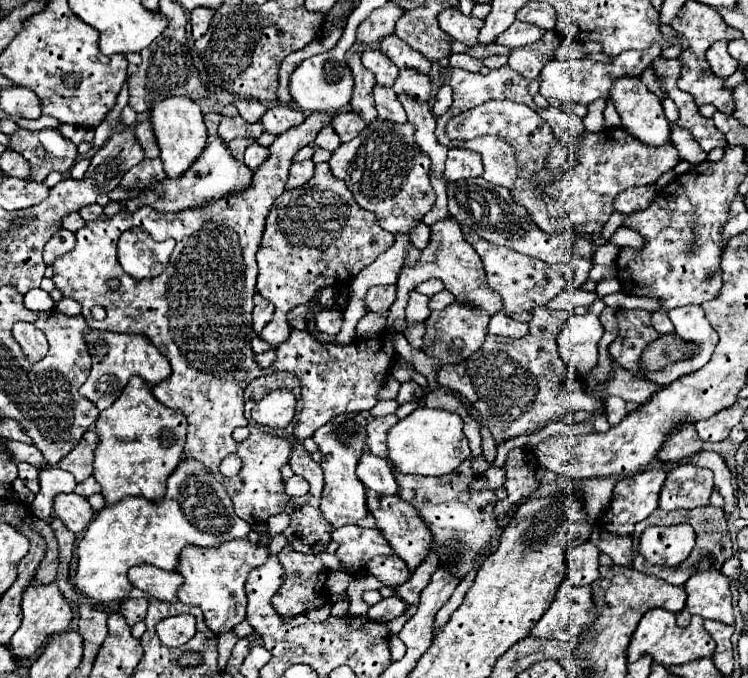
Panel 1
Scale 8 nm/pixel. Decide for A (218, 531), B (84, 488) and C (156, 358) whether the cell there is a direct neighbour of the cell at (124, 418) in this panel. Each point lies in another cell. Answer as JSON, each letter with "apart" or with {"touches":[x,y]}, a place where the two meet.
{"A":{"touches":[148,498]},"B":{"touches":[97,482]},"C":{"touches":[124,388]}}

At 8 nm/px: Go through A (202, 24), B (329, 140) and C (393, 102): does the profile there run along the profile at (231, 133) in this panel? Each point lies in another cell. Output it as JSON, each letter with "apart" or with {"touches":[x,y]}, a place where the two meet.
{"A":"apart","B":"apart","C":"apart"}

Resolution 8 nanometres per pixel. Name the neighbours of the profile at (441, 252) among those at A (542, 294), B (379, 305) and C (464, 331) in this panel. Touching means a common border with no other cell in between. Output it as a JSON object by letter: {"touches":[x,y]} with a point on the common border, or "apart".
{"A":{"touches":[482,265]},"B":{"touches":[395,298]},"C":{"touches":[474,305]}}

